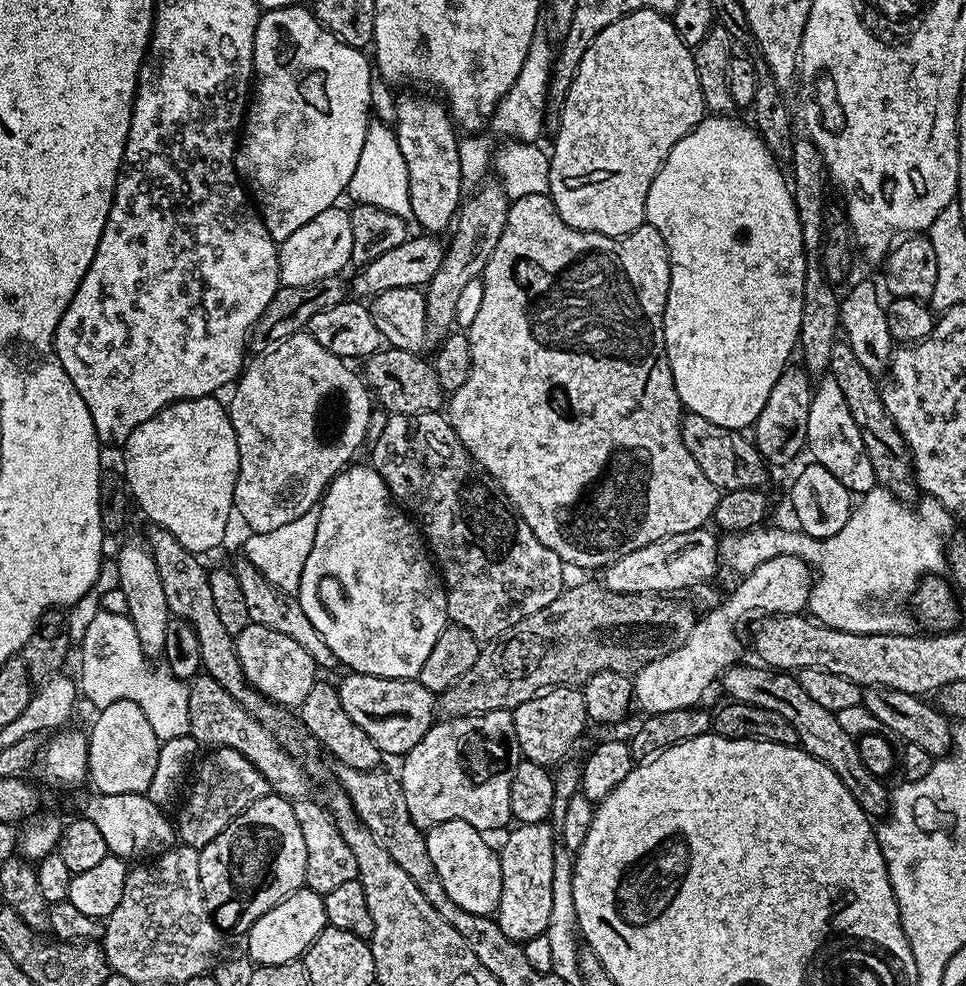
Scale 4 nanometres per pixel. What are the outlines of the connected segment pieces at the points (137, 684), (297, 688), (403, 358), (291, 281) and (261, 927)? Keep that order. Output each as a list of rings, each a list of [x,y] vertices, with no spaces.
[[[100,611],[94,622],[86,627],[80,649],[80,676],[78,688],[99,710],[119,700],[129,700],[142,706],[146,722],[150,722],[154,734],[161,742],[170,738],[182,738],[190,733],[190,702],[188,684],[172,675],[167,667],[155,668],[153,661],[143,653],[142,645],[128,616]]]
[[[249,622],[246,630],[239,632],[234,639],[238,662],[249,684],[261,696],[280,705],[281,709],[300,709],[302,702],[306,702],[306,694],[310,694],[318,679],[316,660],[306,654],[306,650],[302,650],[302,646],[294,642],[294,638],[289,638],[287,634],[282,634],[270,626]]]
[[[388,346],[363,361],[362,375],[364,383],[367,384],[369,392],[372,393],[375,403],[379,407],[381,404],[385,408],[385,413],[397,416],[398,414],[422,414],[423,412],[441,411],[446,400],[446,394],[438,382],[438,374],[432,368],[431,363],[427,359],[423,360],[422,357],[423,355],[410,350],[398,350]]]
[[[333,206],[322,210],[318,218],[310,218],[306,226],[294,230],[290,238],[279,241],[280,282],[283,287],[310,286],[322,278],[340,276],[344,267],[349,267],[352,259],[354,234],[350,234],[350,218],[345,209]]]
[[[307,886],[299,888],[294,894],[278,902],[278,906],[266,910],[266,914],[262,914],[262,918],[258,918],[258,922],[254,922],[254,926],[248,928],[247,959],[256,966],[299,960],[312,945],[314,938],[318,938],[318,934],[326,927],[328,919],[323,895],[310,891]]]

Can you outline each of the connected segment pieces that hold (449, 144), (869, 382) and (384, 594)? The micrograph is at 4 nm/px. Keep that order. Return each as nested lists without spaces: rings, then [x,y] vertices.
[[[435,95],[432,96],[402,97],[396,104],[394,131],[398,138],[398,150],[406,162],[408,171],[411,219],[417,220],[424,227],[421,229],[425,233],[440,234],[444,227],[447,229],[455,221],[462,203],[460,191],[465,191],[466,185],[462,178],[457,125],[452,119],[447,103]]]
[[[837,342],[830,350],[828,372],[842,389],[842,394],[846,398],[846,406],[850,406],[850,415],[854,417],[854,422],[858,426],[858,434],[862,434],[866,454],[874,466],[877,485],[889,488],[897,500],[911,501],[911,496],[917,495],[918,492],[912,466],[912,451],[902,438],[894,418],[890,418],[890,414],[886,410],[877,377],[869,374],[866,366],[862,366],[862,362],[858,362],[854,350],[850,350],[847,342]]]
[[[353,463],[332,479],[328,489],[324,492],[322,503],[319,505],[320,517],[318,518],[318,534],[314,534],[314,546],[310,550],[310,558],[306,558],[306,566],[302,570],[302,582],[298,599],[302,610],[306,610],[306,618],[310,618],[310,626],[322,634],[326,646],[336,655],[337,661],[341,665],[345,664],[345,669],[361,672],[362,674],[374,674],[378,678],[398,678],[399,680],[411,680],[419,677],[422,670],[422,662],[426,662],[430,649],[434,647],[434,642],[438,642],[438,634],[447,628],[450,621],[448,618],[448,591],[444,588],[443,579],[426,547],[426,541],[413,517],[392,495],[392,491],[382,482],[382,478],[376,469],[367,463]]]

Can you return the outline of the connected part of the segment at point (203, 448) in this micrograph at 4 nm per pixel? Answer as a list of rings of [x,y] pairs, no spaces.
[[[203,396],[169,404],[154,418],[142,422],[122,448],[122,471],[135,507],[137,504],[155,527],[165,528],[186,546],[186,550],[197,554],[205,554],[223,542],[228,532],[228,519],[234,516],[232,499],[240,465],[238,438],[227,407],[218,401],[216,396]]]

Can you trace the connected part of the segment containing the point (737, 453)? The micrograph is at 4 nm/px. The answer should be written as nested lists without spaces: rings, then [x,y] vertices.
[[[685,411],[680,422],[680,433],[686,450],[702,466],[702,474],[714,482],[714,486],[724,492],[734,490],[760,490],[768,480],[769,465],[760,457],[755,443],[751,439],[743,437],[734,428],[718,426],[718,422],[710,422],[710,418],[702,418],[702,414],[694,414]]]

